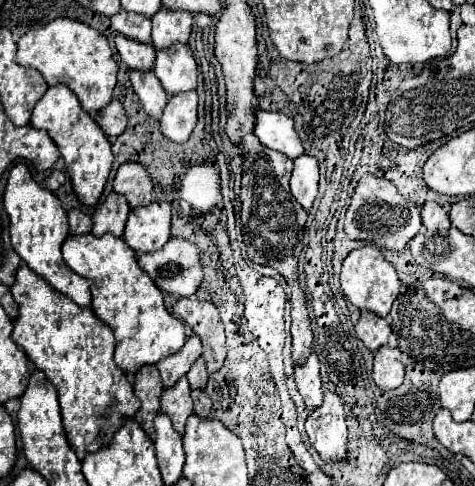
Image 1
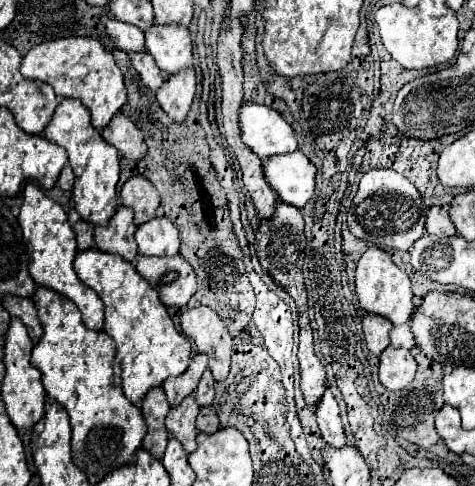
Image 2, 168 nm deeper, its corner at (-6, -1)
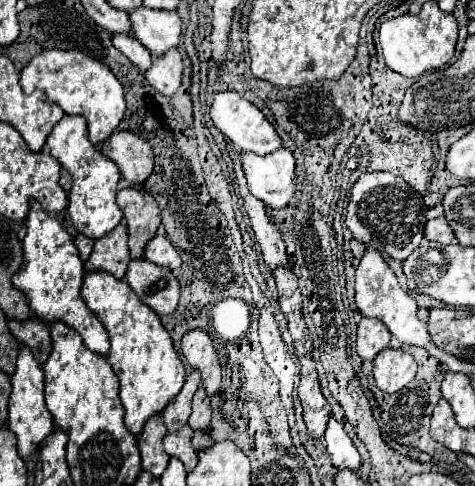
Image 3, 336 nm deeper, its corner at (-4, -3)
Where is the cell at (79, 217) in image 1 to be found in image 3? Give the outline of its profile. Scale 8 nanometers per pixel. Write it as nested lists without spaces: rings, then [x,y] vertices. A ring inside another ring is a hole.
[[[78,235],[78,237],[74,239],[74,243],[76,243],[78,251],[80,251],[80,259],[88,259],[90,253],[92,253],[92,245],[94,245],[94,241],[92,241],[90,237],[86,237],[86,235]]]

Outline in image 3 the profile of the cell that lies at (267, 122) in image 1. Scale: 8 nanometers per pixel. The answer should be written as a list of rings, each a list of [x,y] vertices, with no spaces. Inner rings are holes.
[[[222,91],[214,97],[210,105],[210,119],[218,131],[222,131],[234,145],[238,145],[238,149],[246,149],[256,155],[266,155],[276,149],[282,149],[282,139],[262,115],[262,111],[234,91]]]

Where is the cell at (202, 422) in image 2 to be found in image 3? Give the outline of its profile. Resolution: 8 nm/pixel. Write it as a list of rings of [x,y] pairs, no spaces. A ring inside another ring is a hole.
[[[196,431],[196,433],[194,433],[194,437],[192,437],[192,447],[194,447],[196,451],[206,449],[206,447],[212,447],[212,445],[214,445],[214,441],[212,441],[212,437],[210,437],[206,431]]]

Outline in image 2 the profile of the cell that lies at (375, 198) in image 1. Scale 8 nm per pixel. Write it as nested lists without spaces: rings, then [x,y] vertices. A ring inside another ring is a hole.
[[[372,169],[362,175],[360,189],[348,213],[348,229],[354,237],[370,241],[380,249],[406,251],[424,233],[424,201],[416,187],[392,169]]]

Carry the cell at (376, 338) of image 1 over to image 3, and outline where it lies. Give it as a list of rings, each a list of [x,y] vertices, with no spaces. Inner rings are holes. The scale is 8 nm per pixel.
[[[362,319],[358,323],[358,339],[356,353],[368,361],[372,361],[382,349],[390,343],[390,331],[380,319]]]

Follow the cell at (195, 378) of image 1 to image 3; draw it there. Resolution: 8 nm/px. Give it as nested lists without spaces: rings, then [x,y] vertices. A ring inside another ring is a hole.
[[[202,385],[198,387],[196,395],[194,395],[194,401],[192,401],[192,415],[188,419],[188,425],[196,431],[196,429],[202,429],[206,431],[208,429],[208,423],[210,423],[210,415],[212,415],[212,409],[210,409],[210,397],[206,395],[206,391],[202,389]]]

